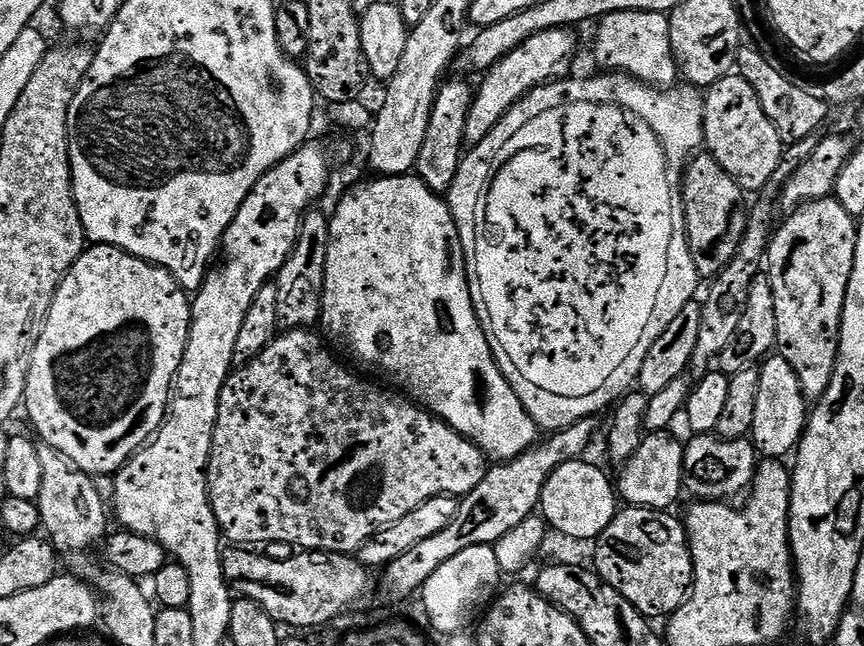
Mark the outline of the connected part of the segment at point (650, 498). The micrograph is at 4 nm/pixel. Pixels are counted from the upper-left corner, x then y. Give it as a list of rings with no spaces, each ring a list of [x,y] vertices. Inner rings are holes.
[[[667,431],[645,435],[638,450],[632,457],[623,461],[618,476],[618,496],[625,505],[634,508],[671,509],[684,488],[684,444],[668,436]]]

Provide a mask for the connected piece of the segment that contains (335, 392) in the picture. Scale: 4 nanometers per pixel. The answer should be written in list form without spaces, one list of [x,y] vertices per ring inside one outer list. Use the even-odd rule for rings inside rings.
[[[295,328],[291,330],[284,330],[272,339],[269,344],[261,350],[256,357],[250,360],[247,364],[241,364],[233,371],[232,375],[222,386],[222,394],[220,395],[220,405],[218,406],[218,422],[214,426],[214,434],[212,435],[212,453],[208,459],[208,497],[212,503],[214,510],[214,518],[218,522],[223,539],[232,546],[260,546],[256,544],[293,544],[293,549],[296,550],[319,550],[322,552],[343,552],[345,554],[352,554],[362,547],[371,536],[379,531],[381,528],[388,527],[392,523],[398,522],[400,518],[405,518],[406,514],[414,510],[416,507],[422,506],[428,499],[435,496],[450,496],[455,498],[468,498],[476,492],[478,482],[482,482],[484,473],[486,471],[486,457],[481,452],[478,446],[471,444],[466,437],[458,434],[448,424],[442,423],[437,416],[433,416],[431,412],[421,408],[419,404],[413,402],[407,395],[401,394],[399,391],[393,390],[391,387],[379,388],[376,384],[371,384],[368,380],[363,380],[360,376],[355,376],[348,368],[343,368],[338,361],[332,357],[332,352],[315,336],[315,331],[307,328]],[[410,454],[416,454],[416,466],[414,460],[410,460]]]

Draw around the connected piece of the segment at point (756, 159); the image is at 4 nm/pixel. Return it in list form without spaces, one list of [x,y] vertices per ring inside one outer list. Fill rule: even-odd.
[[[729,74],[714,82],[704,96],[704,127],[707,151],[715,155],[718,166],[722,166],[745,193],[758,193],[777,169],[786,145],[770,118],[766,118],[754,86],[738,74]]]

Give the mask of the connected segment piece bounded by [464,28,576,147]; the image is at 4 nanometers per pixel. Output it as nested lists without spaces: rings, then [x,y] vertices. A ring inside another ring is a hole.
[[[552,28],[526,39],[521,47],[515,48],[485,73],[484,82],[477,89],[470,105],[465,126],[464,143],[475,147],[478,142],[488,140],[490,132],[501,123],[505,113],[529,91],[551,80],[561,79],[569,68],[576,50],[576,40],[569,29]]]

